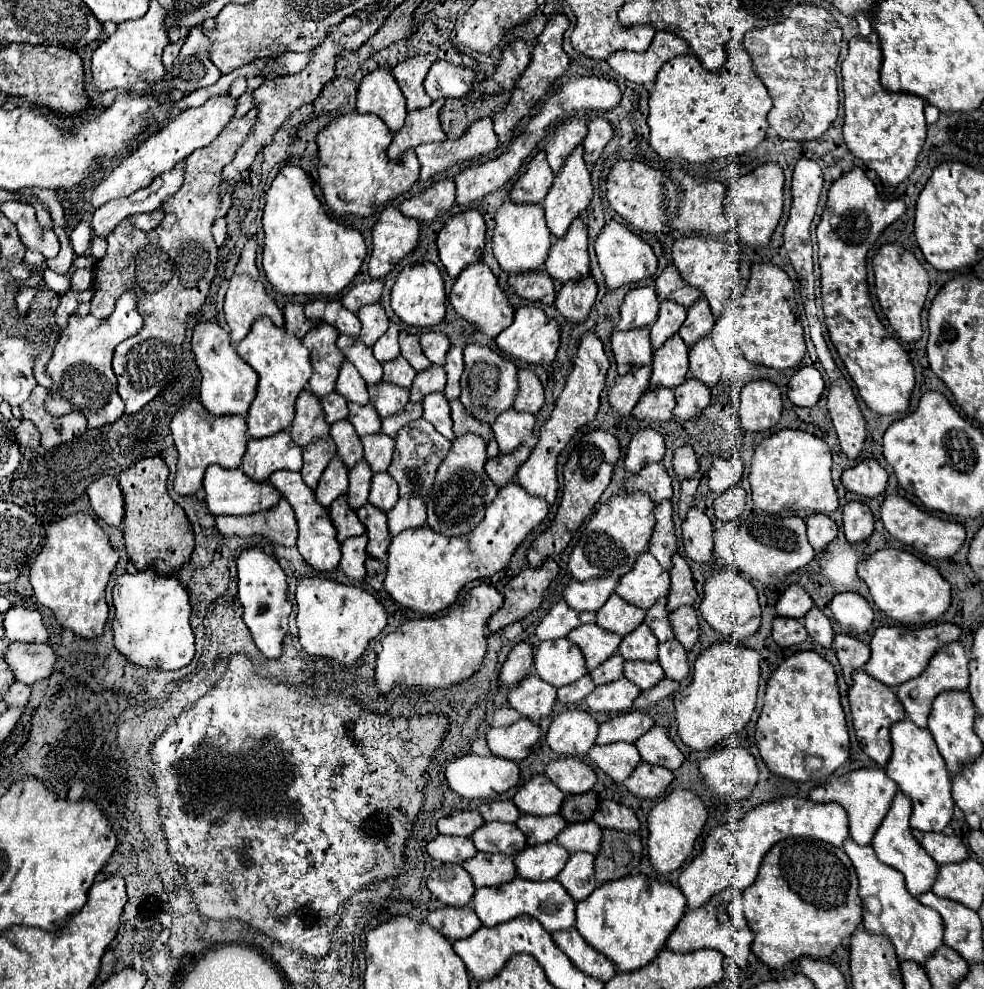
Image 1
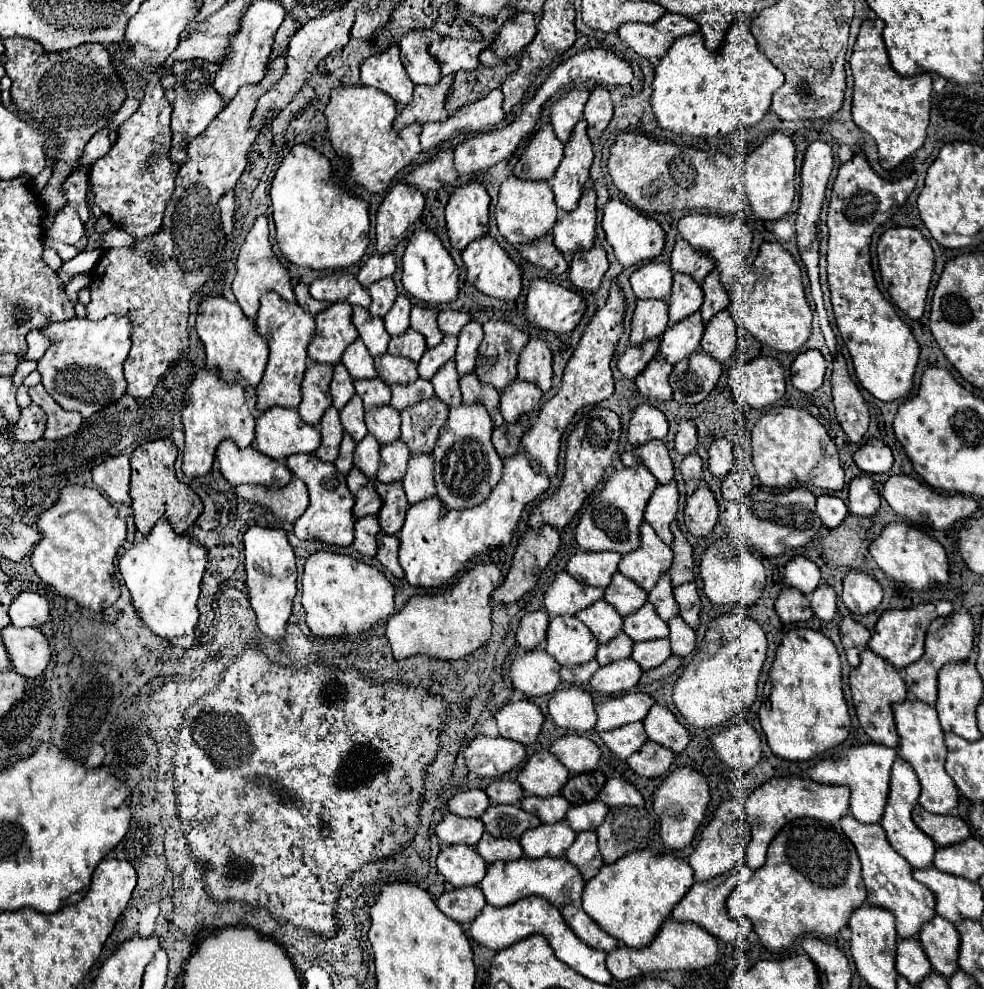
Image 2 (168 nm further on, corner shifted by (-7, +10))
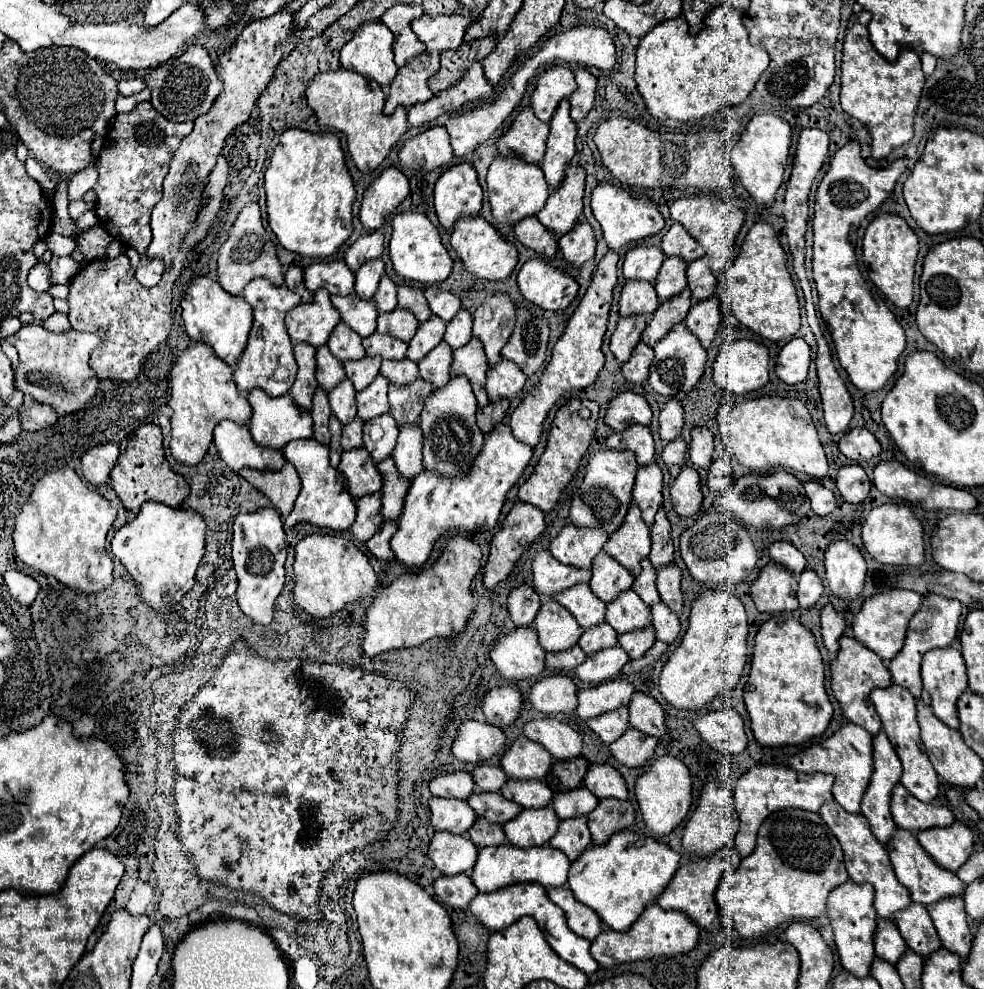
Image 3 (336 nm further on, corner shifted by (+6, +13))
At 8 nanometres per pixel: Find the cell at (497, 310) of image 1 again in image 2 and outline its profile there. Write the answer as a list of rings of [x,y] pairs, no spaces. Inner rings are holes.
[[[484,235],[476,241],[472,241],[462,251],[462,261],[466,265],[466,279],[472,283],[478,291],[484,295],[492,295],[496,299],[516,299],[522,289],[522,269],[518,263],[514,263],[508,253],[498,245],[498,241],[492,235]]]

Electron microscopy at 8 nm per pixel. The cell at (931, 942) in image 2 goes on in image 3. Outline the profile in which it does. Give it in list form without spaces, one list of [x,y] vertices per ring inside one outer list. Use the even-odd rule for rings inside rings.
[[[913,902],[907,908],[907,912],[899,912],[899,916],[895,916],[895,924],[897,924],[901,936],[905,938],[907,946],[913,952],[921,954],[923,958],[927,958],[929,954],[933,954],[941,948],[941,940],[937,936],[933,920],[931,920],[927,908],[923,908],[921,904]]]

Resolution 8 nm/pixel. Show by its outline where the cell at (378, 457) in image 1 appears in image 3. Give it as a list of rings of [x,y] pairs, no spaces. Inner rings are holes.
[[[377,376],[369,388],[363,392],[357,392],[357,418],[363,422],[369,422],[377,416],[383,416],[389,412],[389,400],[387,400],[387,380],[383,376]]]

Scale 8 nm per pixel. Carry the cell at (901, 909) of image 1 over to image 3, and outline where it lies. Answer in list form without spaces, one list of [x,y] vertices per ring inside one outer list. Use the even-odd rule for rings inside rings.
[[[829,800],[827,804],[823,804],[819,814],[829,824],[829,828],[837,836],[837,840],[841,842],[841,848],[845,854],[845,868],[849,872],[849,878],[855,884],[865,884],[865,882],[871,884],[875,888],[873,904],[875,904],[877,916],[883,920],[893,920],[897,912],[905,910],[911,904],[911,894],[907,888],[903,888],[903,884],[893,874],[893,868],[889,862],[889,852],[883,844],[879,844],[879,840],[875,840],[873,832],[869,830],[867,818],[861,812],[859,814],[843,812],[843,808],[839,808],[839,804],[835,804],[835,800]]]

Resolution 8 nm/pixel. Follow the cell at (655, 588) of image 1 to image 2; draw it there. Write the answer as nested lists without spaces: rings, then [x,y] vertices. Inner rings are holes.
[[[644,521],[640,525],[640,547],[622,555],[618,571],[634,579],[644,591],[650,591],[662,573],[672,565],[672,549],[654,535],[652,527]]]

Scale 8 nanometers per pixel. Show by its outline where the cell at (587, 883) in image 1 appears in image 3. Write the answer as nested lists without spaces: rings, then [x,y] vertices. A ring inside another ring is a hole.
[[[585,816],[563,820],[559,824],[557,834],[549,840],[549,846],[561,850],[571,862],[575,862],[589,848],[589,844],[591,844],[591,834],[587,830]]]

